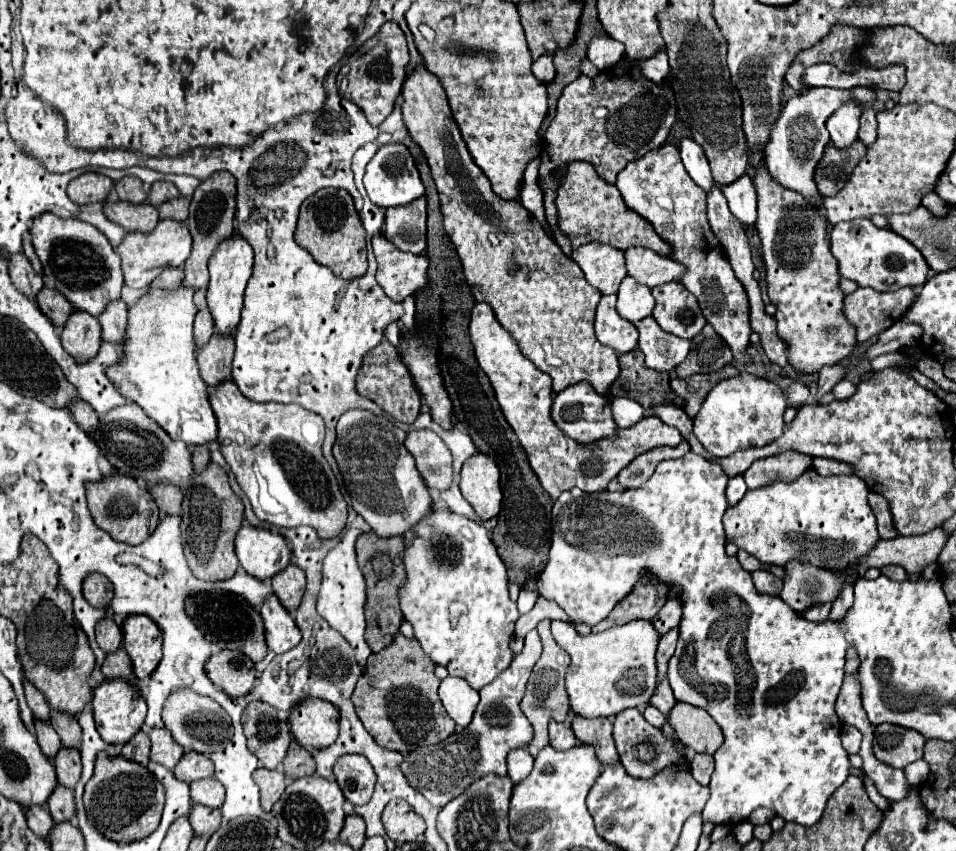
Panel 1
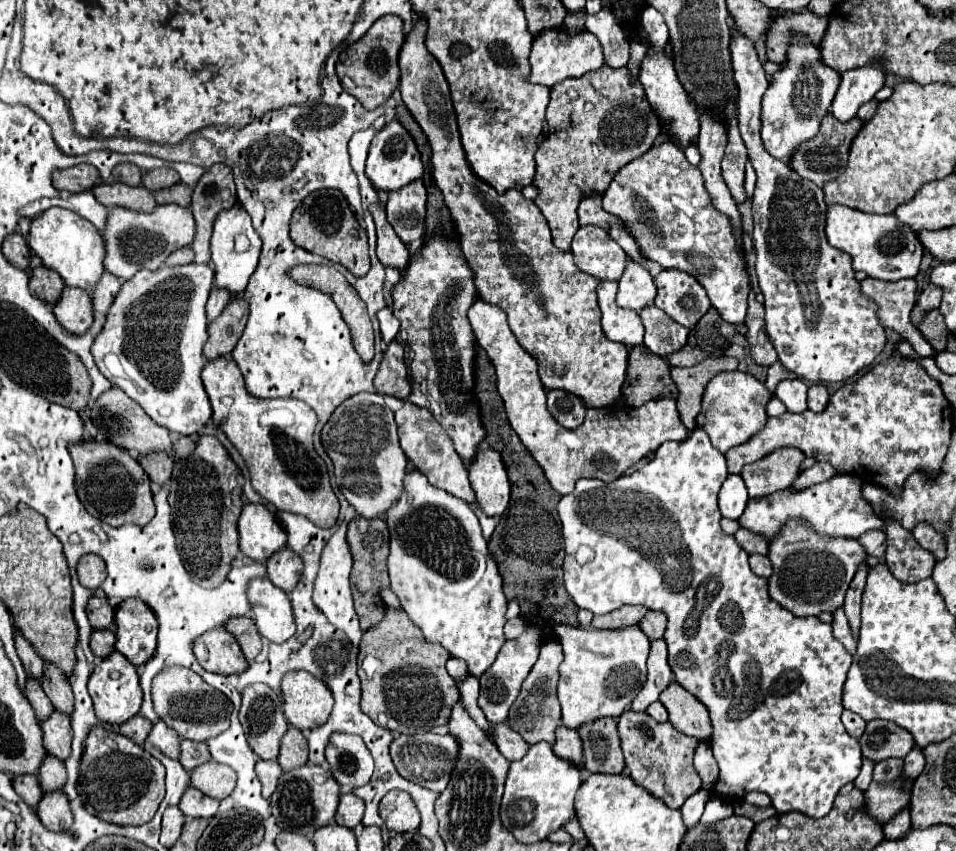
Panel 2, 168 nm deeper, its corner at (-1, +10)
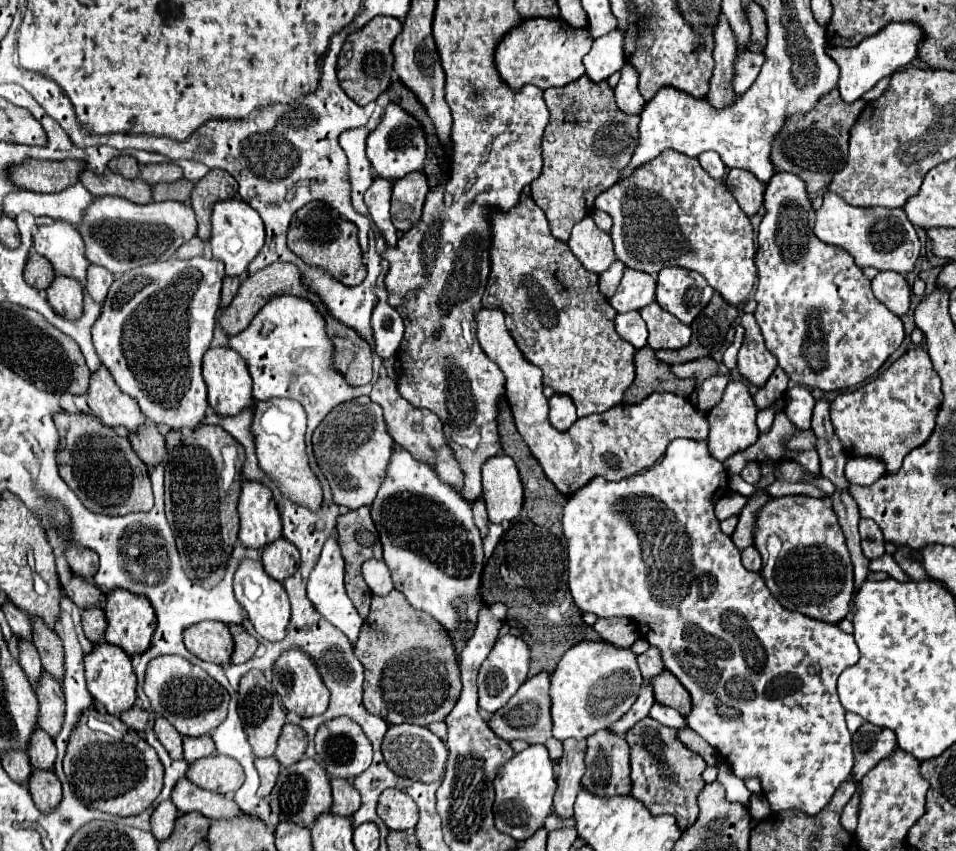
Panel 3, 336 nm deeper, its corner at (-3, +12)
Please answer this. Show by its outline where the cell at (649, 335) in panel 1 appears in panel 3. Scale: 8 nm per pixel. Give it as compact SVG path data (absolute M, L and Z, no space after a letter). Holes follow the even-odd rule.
M656 302L644 306L640 314L648 324L648 346L652 350L678 350L690 342L690 326L682 324Z

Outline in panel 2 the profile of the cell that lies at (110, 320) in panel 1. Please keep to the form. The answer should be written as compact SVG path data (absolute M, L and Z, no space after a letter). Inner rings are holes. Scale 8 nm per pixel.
M104 272L102 278L98 280L98 286L94 288L92 292L92 304L94 304L94 310L100 312L100 314L106 314L108 308L110 308L110 302L116 298L120 290L120 282L114 274L110 272Z

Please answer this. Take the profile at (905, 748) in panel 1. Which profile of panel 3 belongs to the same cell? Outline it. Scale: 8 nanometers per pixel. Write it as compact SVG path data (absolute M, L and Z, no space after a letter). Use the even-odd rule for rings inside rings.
M864 722L852 740L854 740L854 758L856 758L856 766L854 766L856 780L866 776L886 756L898 750L896 734L890 728L874 726L870 722Z

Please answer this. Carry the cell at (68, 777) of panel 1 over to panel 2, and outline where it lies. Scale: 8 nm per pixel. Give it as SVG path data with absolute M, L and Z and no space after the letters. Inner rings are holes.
M54 710L50 718L46 718L46 722L40 722L40 726L46 752L54 754L60 760L66 760L70 756L70 740L72 740L70 716Z

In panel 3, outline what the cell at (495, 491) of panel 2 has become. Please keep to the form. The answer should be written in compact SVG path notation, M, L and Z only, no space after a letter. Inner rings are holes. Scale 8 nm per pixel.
M496 454L482 466L482 498L494 524L518 516L524 500L516 464L506 454Z

